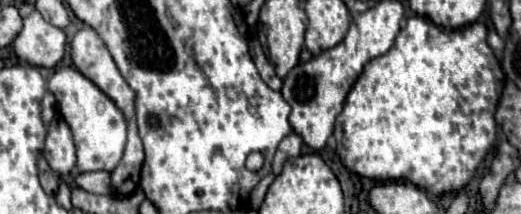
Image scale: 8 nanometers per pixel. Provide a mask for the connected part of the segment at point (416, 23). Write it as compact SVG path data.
M414 16L414 18L408 18L406 26L400 30L400 34L396 36L396 42L394 46L378 56L378 58L372 58L360 78L356 80L356 84L352 86L346 102L344 102L344 110L340 112L340 116L336 118L336 128L334 128L334 138L338 142L338 156L342 160L342 164L358 174L358 176L364 176L364 178L370 178L370 180L378 180L378 182L386 182L386 180L408 180L408 182L414 182L418 188L422 190L428 190L432 194L444 194L444 192L456 192L460 188L464 188L472 176L472 172L476 170L476 166L482 162L484 154L488 152L488 148L492 146L494 138L496 138L496 122L494 122L494 112L496 112L496 104L498 104L498 98L502 94L502 86L504 86L504 76L502 76L502 68L498 64L498 60L494 58L492 50L488 48L486 44L486 34L488 34L488 28L482 24L482 22L476 22L476 24L470 24L470 26L464 26L464 28L458 28L458 30L442 30L438 28L436 24L432 24L428 18L420 18L420 16Z

